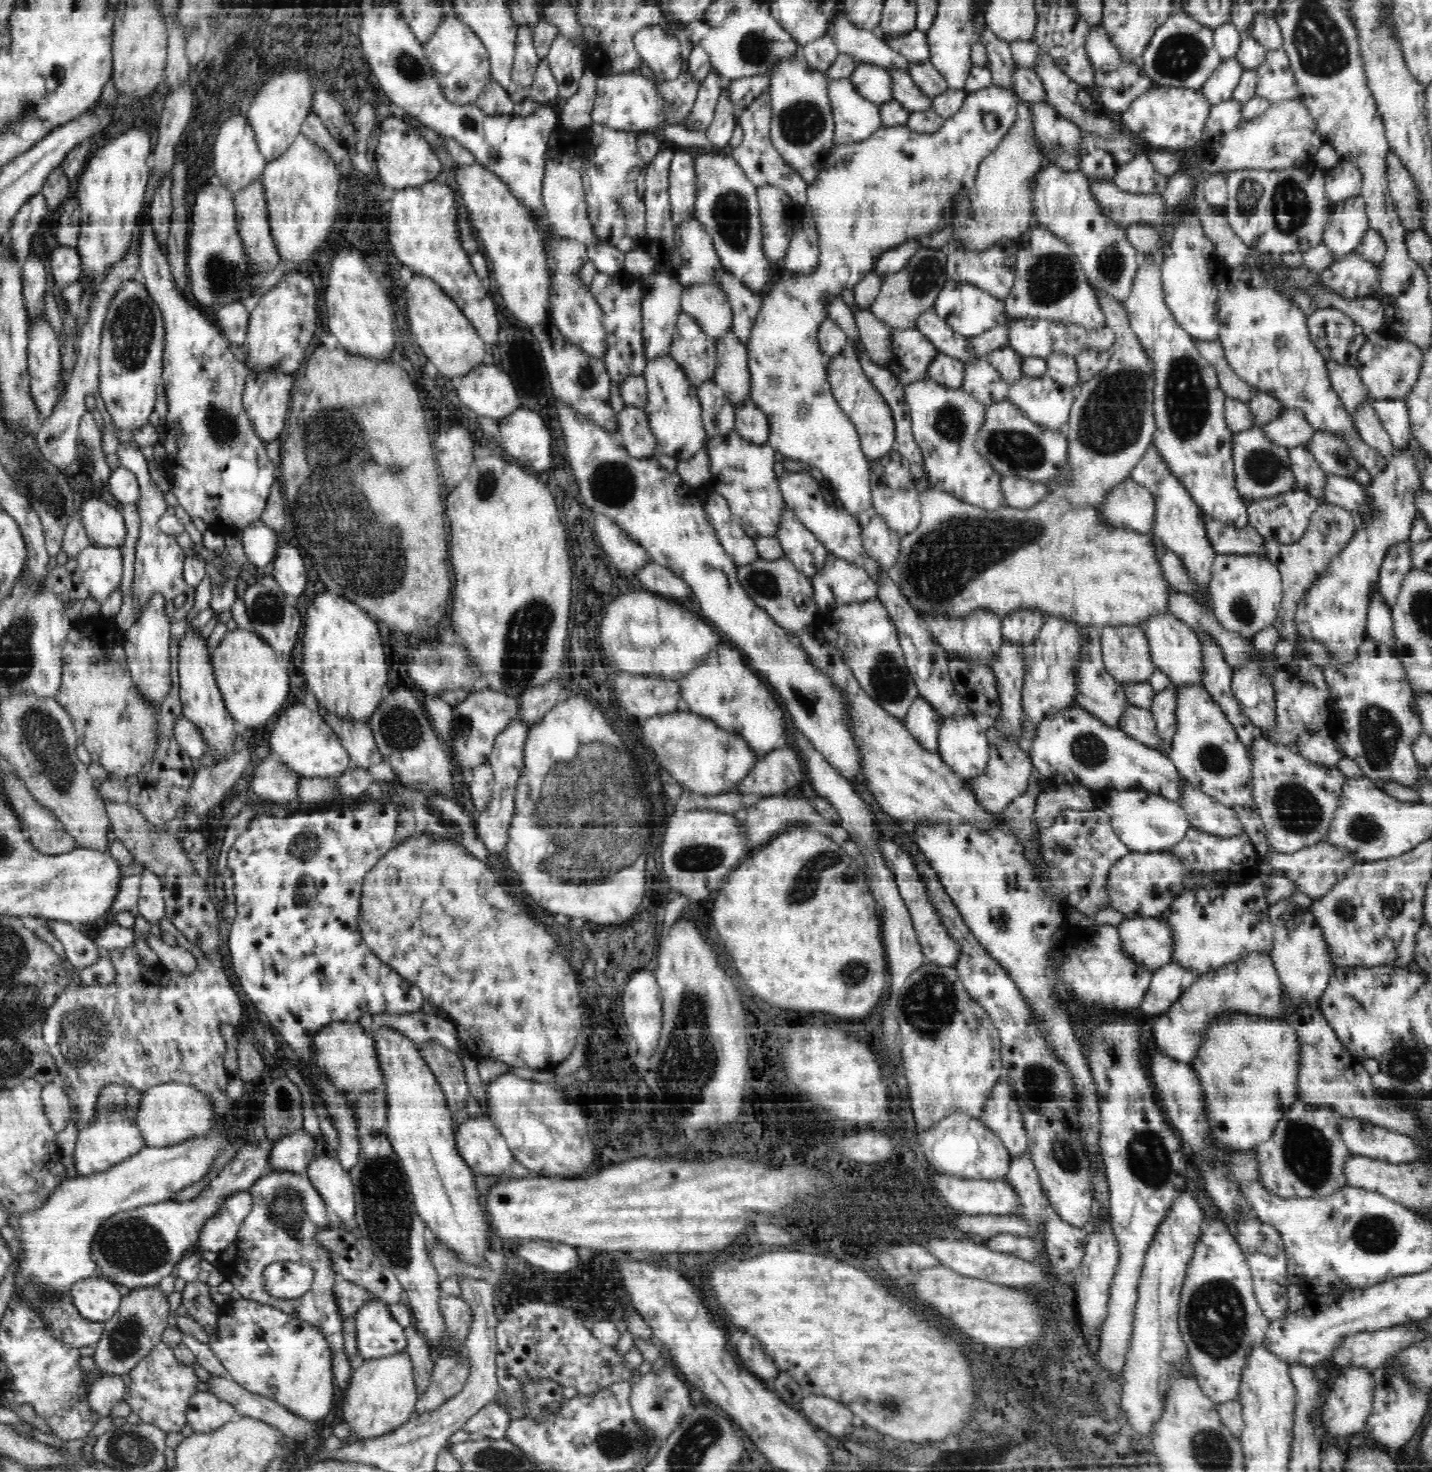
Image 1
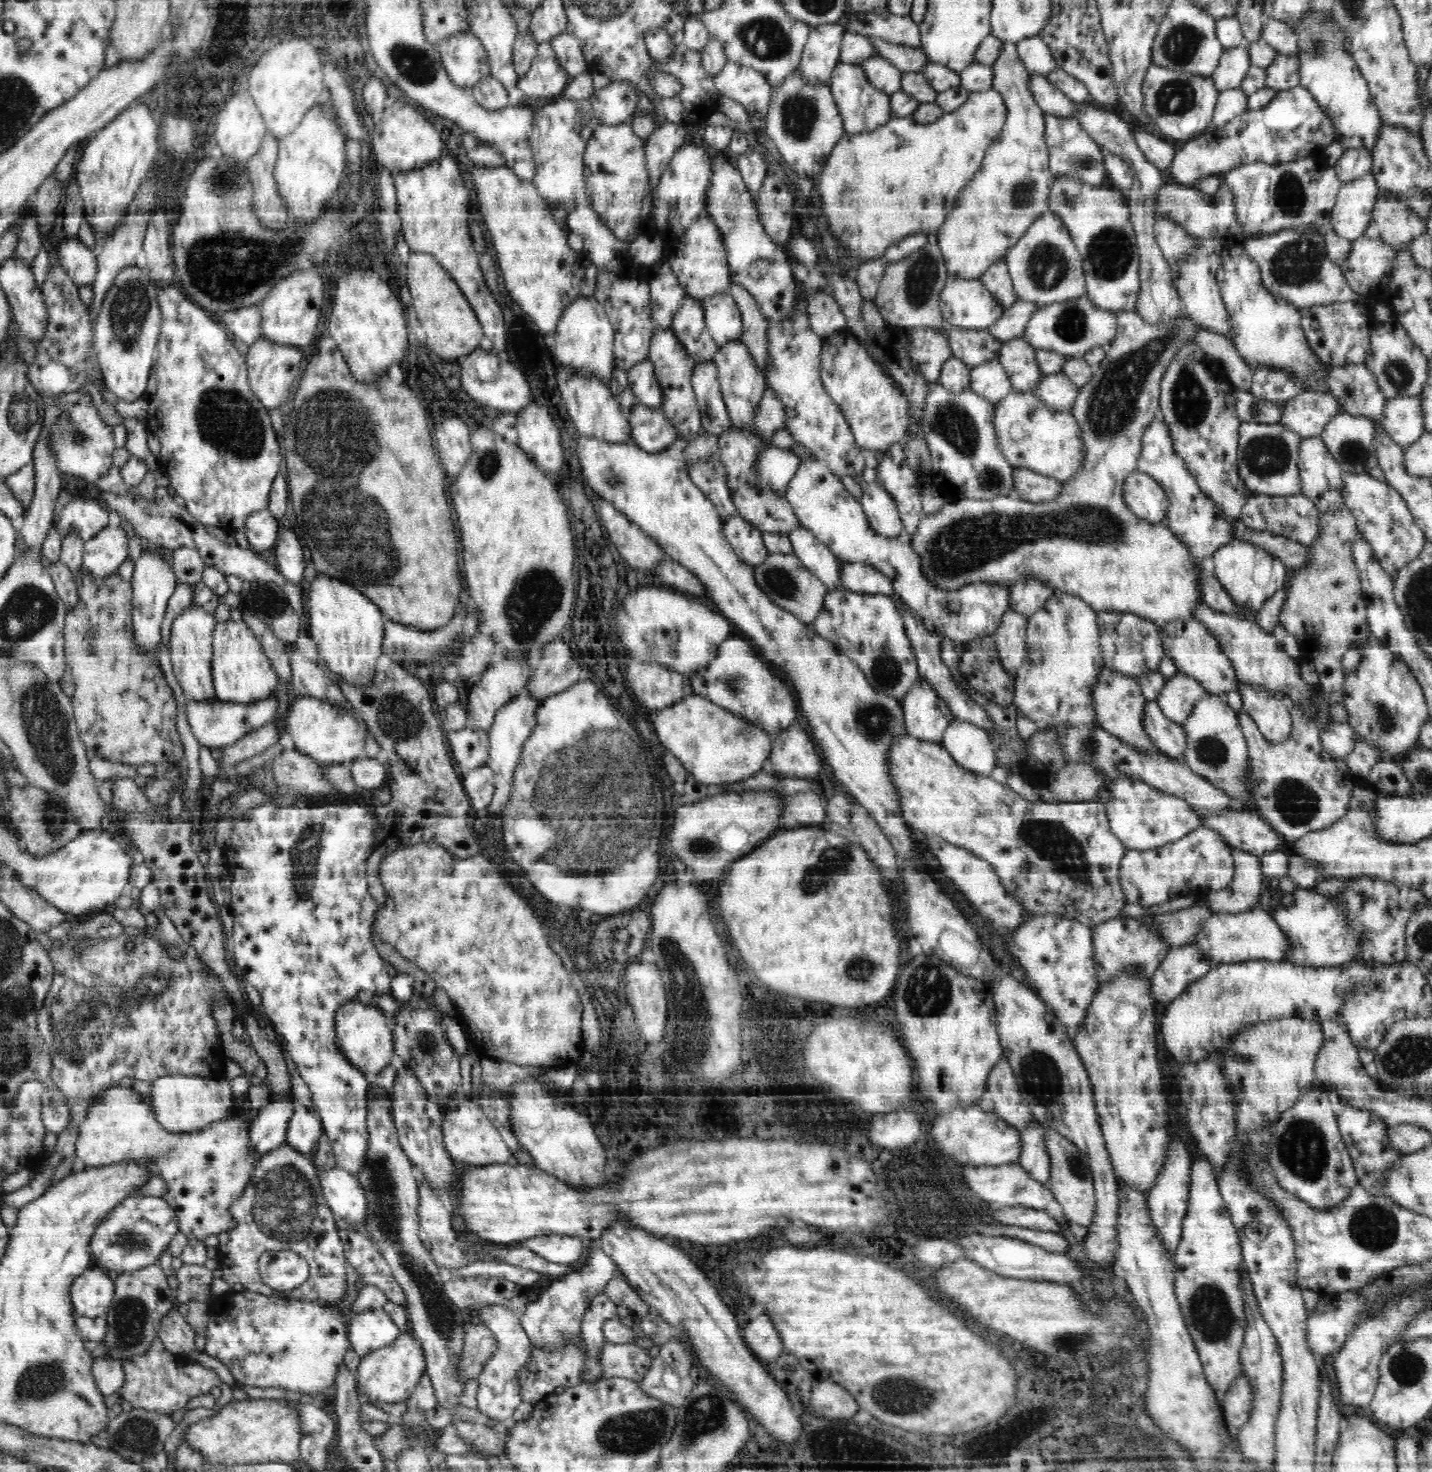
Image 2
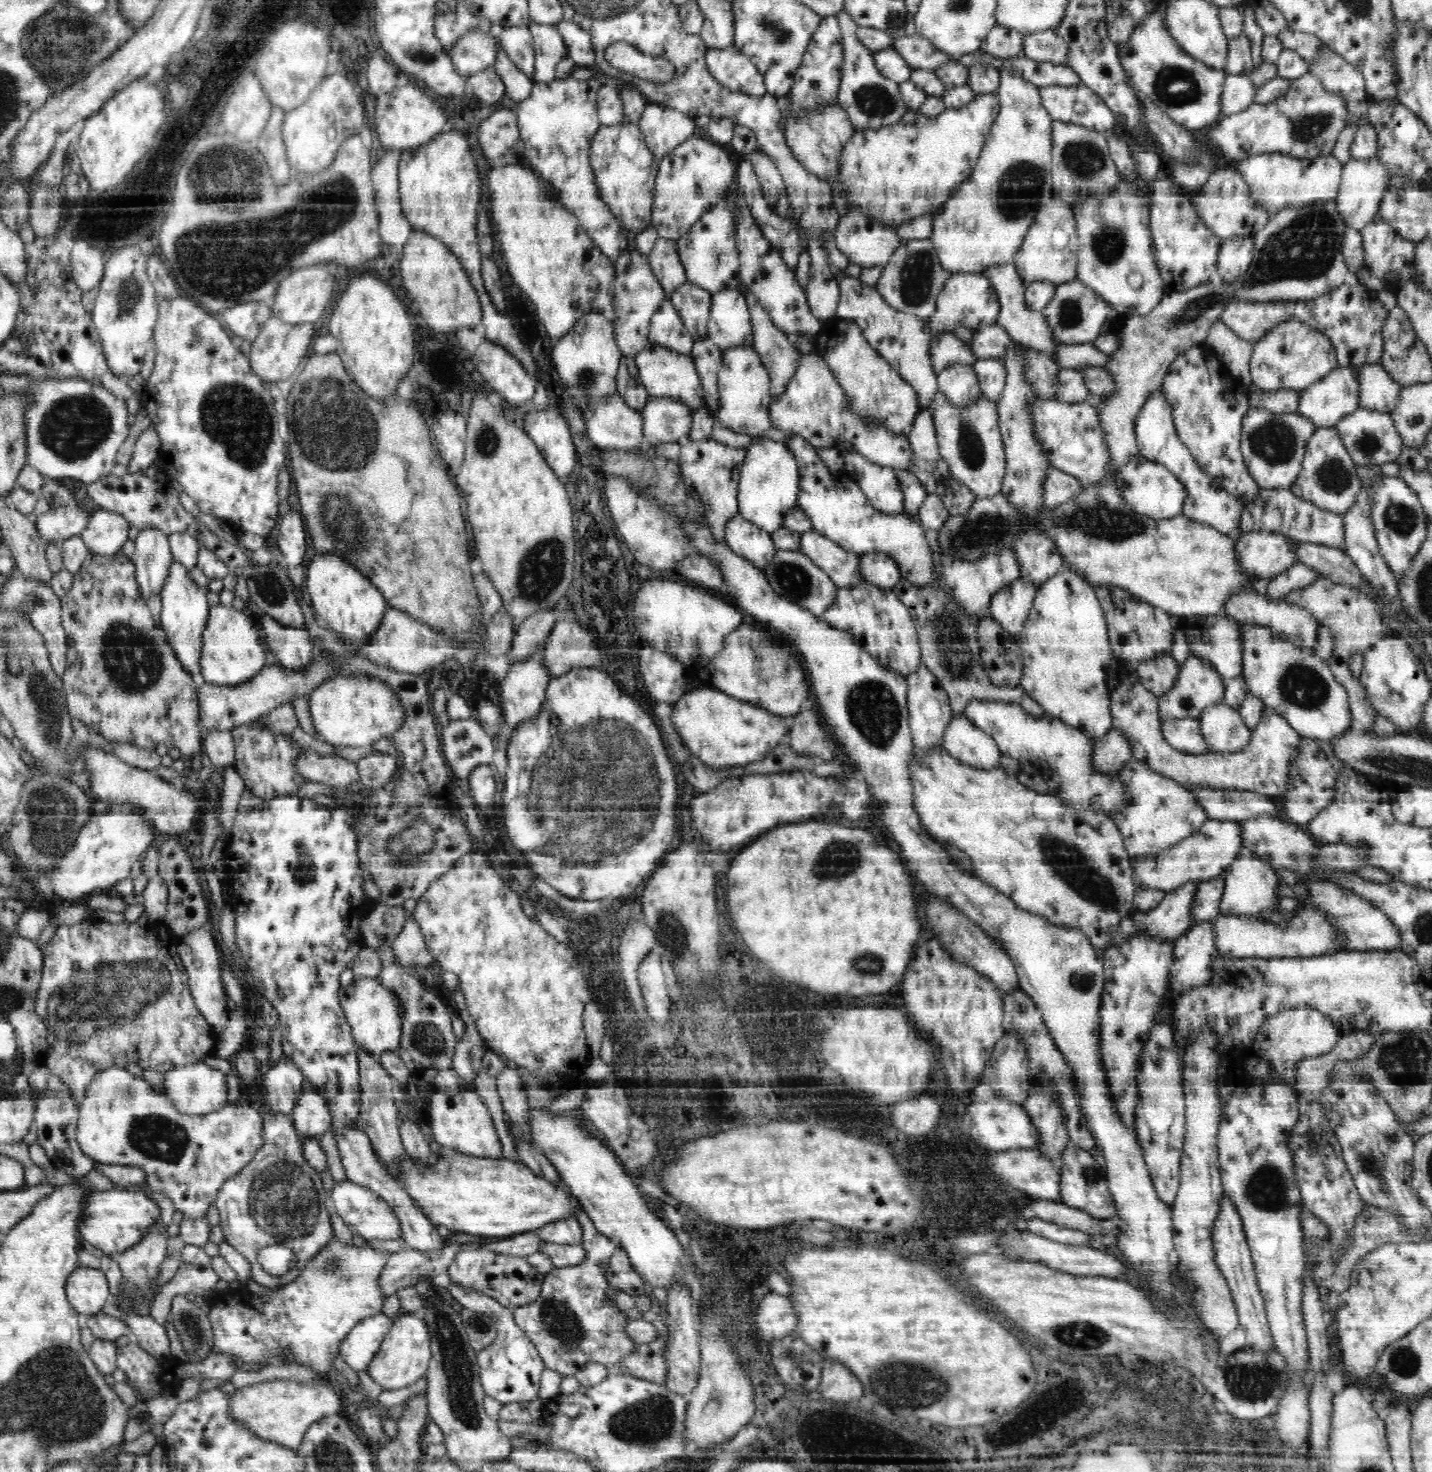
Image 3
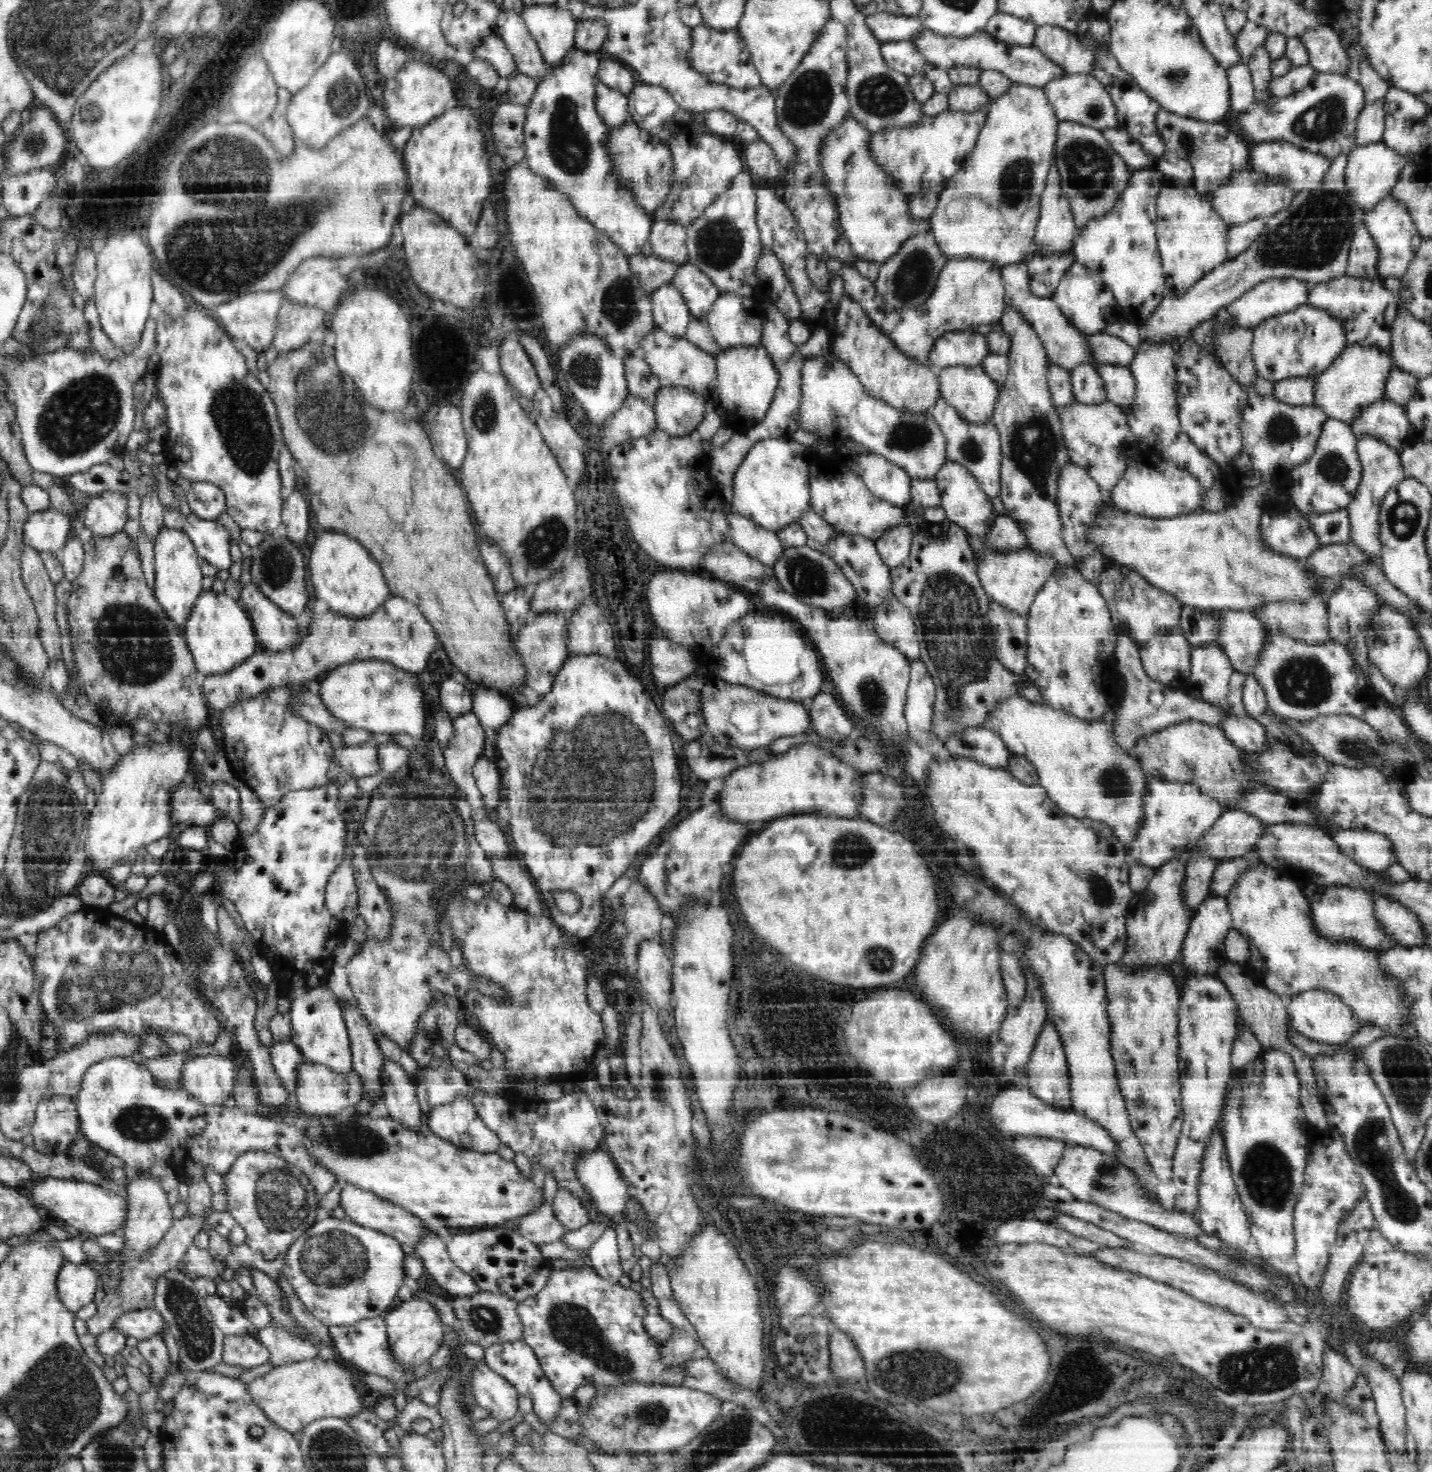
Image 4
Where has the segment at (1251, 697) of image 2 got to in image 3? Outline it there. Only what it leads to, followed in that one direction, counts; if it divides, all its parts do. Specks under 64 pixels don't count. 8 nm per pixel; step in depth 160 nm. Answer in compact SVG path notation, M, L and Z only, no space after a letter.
M1114 659L1111 664L1108 676L1108 689L1110 689L1110 712L1111 727L1118 730L1126 742L1130 743L1131 754L1133 758L1146 763L1154 772L1160 773L1165 777L1171 778L1181 784L1190 787L1202 787L1212 789L1232 789L1235 791L1252 791L1254 794L1266 795L1267 797L1277 798L1286 792L1286 784L1288 784L1288 776L1290 770L1294 768L1294 759L1300 748L1301 736L1292 727L1291 724L1278 713L1276 709L1270 708L1269 705L1262 707L1261 720L1256 728L1253 728L1253 736L1250 742L1237 753L1218 755L1204 754L1191 755L1183 753L1174 747L1171 747L1166 739L1162 736L1162 722L1160 721L1158 697L1150 692L1142 682L1138 675L1139 664L1136 662L1125 662L1122 659Z

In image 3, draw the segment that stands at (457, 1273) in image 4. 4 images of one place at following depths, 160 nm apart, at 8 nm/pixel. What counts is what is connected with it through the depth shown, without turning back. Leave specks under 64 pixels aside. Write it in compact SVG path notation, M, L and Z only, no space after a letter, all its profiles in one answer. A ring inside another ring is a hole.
M282 795L270 800L265 800L261 806L250 810L249 812L239 812L235 816L235 822L231 829L230 836L227 837L227 841L230 843L228 850L232 854L231 858L236 858L238 866L233 868L231 860L227 862L227 871L224 879L224 884L227 884L227 892L229 894L228 904L234 908L235 925L236 925L236 945L246 960L248 966L247 970L251 972L251 980L254 982L254 988L265 996L269 1002L276 1008L279 1015L279 1021L282 1026L283 1043L282 1047L284 1055L290 1058L294 1063L295 1067L302 1071L303 1079L307 1085L310 1085L314 1091L328 1103L327 1108L331 1114L330 1130L335 1133L335 1140L337 1147L340 1151L340 1158L344 1169L346 1170L347 1180L354 1181L356 1184L373 1190L377 1195L382 1197L390 1207L392 1212L400 1219L400 1226L402 1229L401 1236L406 1245L409 1245L414 1250L428 1252L428 1250L438 1250L445 1246L445 1238L442 1237L434 1224L431 1223L426 1215L417 1207L415 1200L404 1190L404 1187L399 1183L398 1180L394 1179L394 1175L390 1175L379 1160L378 1156L372 1148L371 1140L369 1136L360 1128L355 1126L360 1125L358 1118L360 1116L360 1100L361 1100L361 1075L360 1068L358 1065L358 1051L355 1040L352 1039L351 1028L348 1027L346 1016L344 1016L342 1005L340 1005L339 992L340 992L340 981L339 976L343 970L346 970L350 963L355 959L357 952L366 947L366 944L362 944L362 937L360 933L360 924L362 924L362 918L366 914L366 910L372 910L376 903L372 902L364 892L362 892L362 874L360 874L360 860L358 860L358 854L356 854L356 836L354 836L354 830L352 826L348 824L346 820L346 810L344 808L324 808L320 804L316 804L312 798L298 798L298 795ZM452 1279L449 1280L447 1289L452 1294L452 1297L464 1308L490 1315L494 1319L496 1329L498 1329L496 1340L484 1350L476 1353L484 1393L498 1400L502 1406L512 1402L537 1399L539 1397L538 1394L540 1394L540 1376L542 1376L545 1364L534 1343L515 1323L513 1319L514 1309L502 1307L502 1304L488 1296L483 1296L483 1294L474 1289L460 1287Z

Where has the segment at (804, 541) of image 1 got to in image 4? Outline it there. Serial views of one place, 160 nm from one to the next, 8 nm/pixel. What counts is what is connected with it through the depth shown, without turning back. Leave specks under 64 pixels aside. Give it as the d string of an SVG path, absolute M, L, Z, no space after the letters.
M848 534L837 535L827 545L826 554L835 564L843 570L844 575L856 589L857 604L865 604L870 608L880 604L884 598L893 596L892 593L892 571L888 571L879 557L874 540L866 540L864 536L856 534L855 537Z

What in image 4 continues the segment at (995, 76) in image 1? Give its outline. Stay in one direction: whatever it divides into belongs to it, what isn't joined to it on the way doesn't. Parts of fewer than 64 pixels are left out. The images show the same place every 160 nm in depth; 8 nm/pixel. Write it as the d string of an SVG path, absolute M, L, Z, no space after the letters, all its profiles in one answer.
M1012 84L1003 96L993 100L986 124L964 166L942 190L939 204L928 219L935 242L946 259L978 259L1004 265L1026 262L1034 250L1034 234L1040 218L1041 197L1053 160L1059 119L1043 88Z

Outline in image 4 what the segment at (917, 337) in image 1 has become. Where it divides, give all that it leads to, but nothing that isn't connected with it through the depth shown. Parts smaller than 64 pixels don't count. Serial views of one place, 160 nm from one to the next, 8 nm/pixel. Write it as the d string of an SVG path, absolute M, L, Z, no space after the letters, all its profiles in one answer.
M970 331L947 332L936 340L929 354L930 365L944 368L964 365L980 365L989 353L987 338L983 334Z

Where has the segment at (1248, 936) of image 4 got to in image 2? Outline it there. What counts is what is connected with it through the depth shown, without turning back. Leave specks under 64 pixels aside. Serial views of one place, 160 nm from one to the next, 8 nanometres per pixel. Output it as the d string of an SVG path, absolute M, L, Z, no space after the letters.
M1237 856L1230 887L1205 894L1206 907L1214 913L1240 913L1250 910L1260 899L1262 871L1258 858Z

